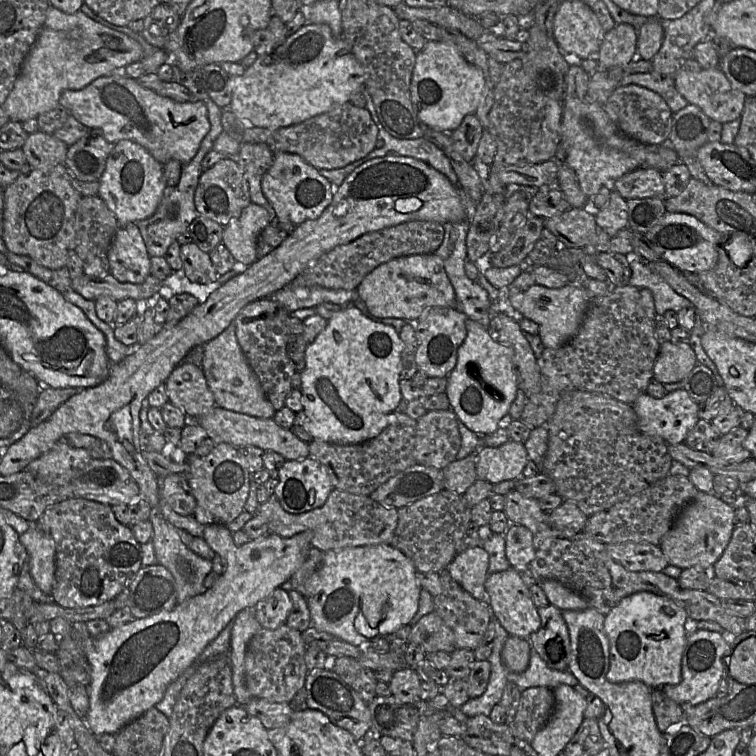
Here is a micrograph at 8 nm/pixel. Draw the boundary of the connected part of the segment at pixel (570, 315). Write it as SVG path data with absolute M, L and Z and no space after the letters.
M538 284L525 291L509 289L510 304L525 318L539 325L539 335L547 348L559 348L573 338L579 330L591 300L591 293L583 284L571 284L559 288L547 288Z

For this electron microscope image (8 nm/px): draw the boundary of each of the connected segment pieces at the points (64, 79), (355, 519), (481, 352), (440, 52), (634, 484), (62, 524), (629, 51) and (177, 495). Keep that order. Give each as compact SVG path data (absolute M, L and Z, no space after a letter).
M50 6L46 20L38 37L23 61L19 75L11 89L3 108L11 121L23 123L37 119L40 114L53 110L60 105L60 96L65 90L81 90L95 79L125 70L129 64L143 57L141 45L122 32L109 28L89 18L81 10L67 14Z
M334 488L325 504L303 514L284 510L276 497L260 504L256 513L265 518L269 533L291 538L305 531L312 531L311 546L322 552L345 547L391 544L398 524L398 508L384 506L370 496L352 494Z
M468 317L466 328L467 335L458 349L457 364L447 377L445 393L458 420L481 436L503 426L503 418L517 394L519 377L510 345L501 343L488 328Z
M426 41L416 53L410 84L410 97L418 119L429 128L451 132L464 117L475 113L483 96L485 78L479 68L469 63L452 45Z
M569 390L559 398L556 409L547 423L548 450L544 473L555 482L557 495L563 501L574 502L588 517L628 500L670 475L673 459L663 438L644 432L638 423L632 404L609 395L582 390Z
M83 498L68 499L46 508L41 517L31 523L53 538L56 547L54 602L65 608L85 608L114 600L142 568L140 544L130 527L117 521L111 506Z
M617 24L607 31L597 53L604 69L623 68L637 57L638 30L630 24Z
M170 474L163 479L161 498L180 515L193 516L196 499L187 478L178 474Z

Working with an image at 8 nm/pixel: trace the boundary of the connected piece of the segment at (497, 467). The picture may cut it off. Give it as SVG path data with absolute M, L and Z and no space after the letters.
M510 439L498 447L483 446L476 460L477 479L490 483L517 480L528 461L524 443Z

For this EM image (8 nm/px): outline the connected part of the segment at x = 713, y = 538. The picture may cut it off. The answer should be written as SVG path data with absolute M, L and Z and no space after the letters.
M699 491L677 515L659 546L671 565L681 569L700 567L710 570L725 551L735 525L734 505L727 504L712 492Z

